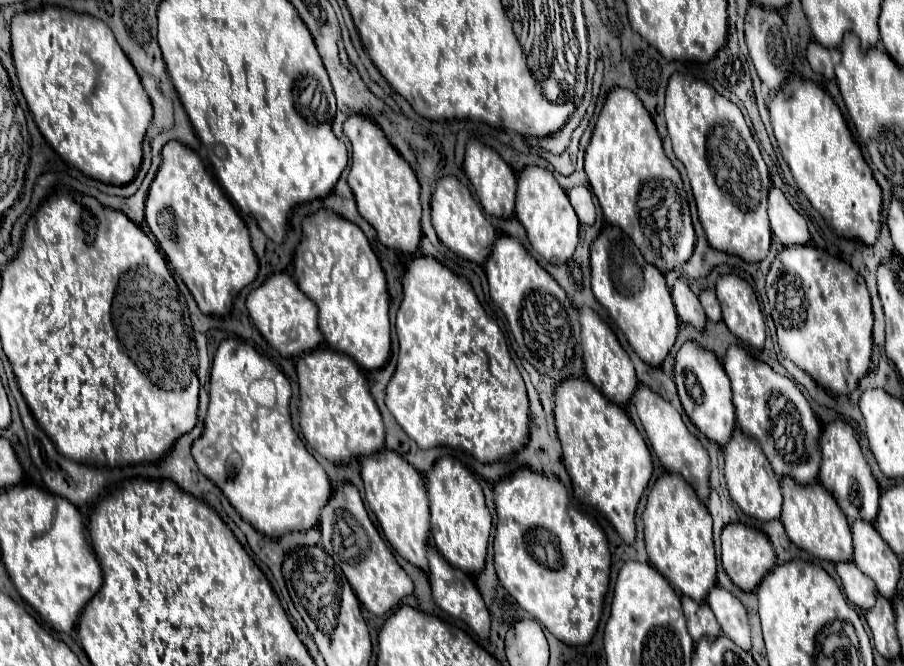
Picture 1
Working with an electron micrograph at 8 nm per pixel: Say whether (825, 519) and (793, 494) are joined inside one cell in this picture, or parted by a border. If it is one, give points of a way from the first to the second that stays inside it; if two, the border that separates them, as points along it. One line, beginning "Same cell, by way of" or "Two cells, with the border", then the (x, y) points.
Same cell, by way of (819, 504)

